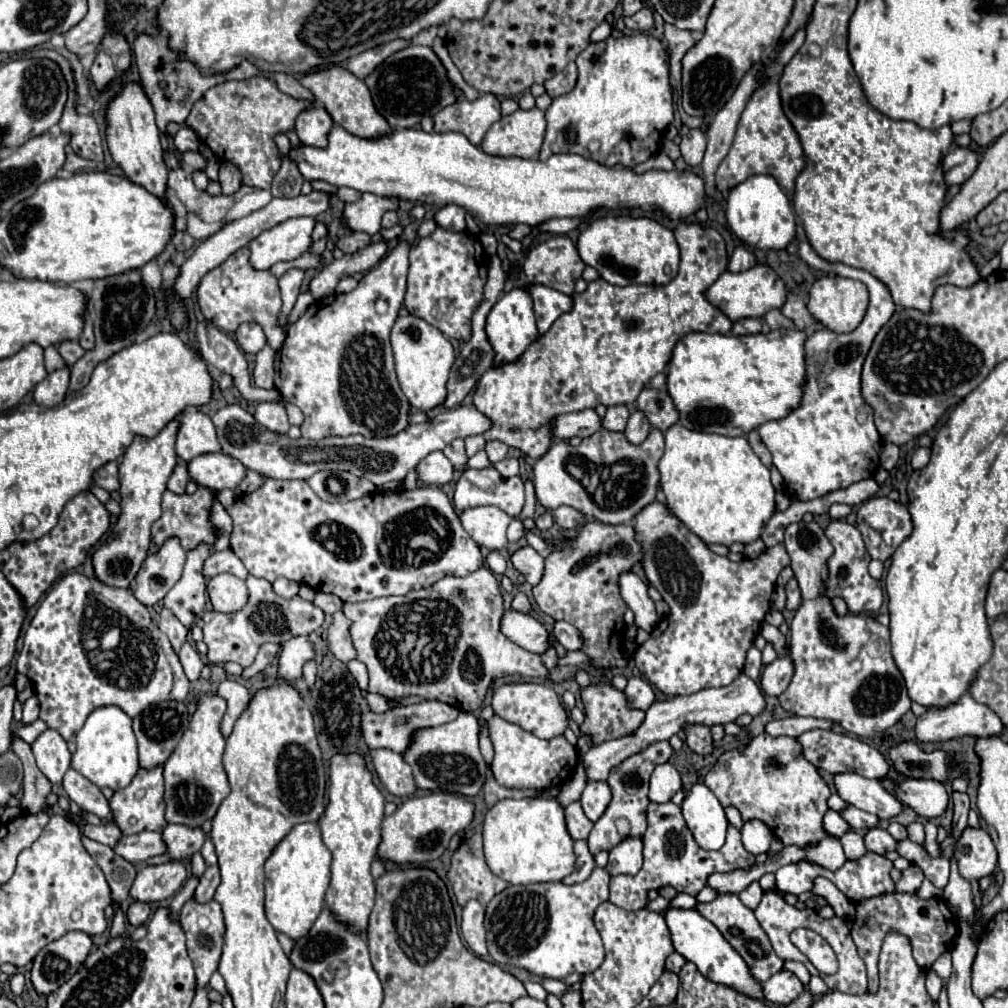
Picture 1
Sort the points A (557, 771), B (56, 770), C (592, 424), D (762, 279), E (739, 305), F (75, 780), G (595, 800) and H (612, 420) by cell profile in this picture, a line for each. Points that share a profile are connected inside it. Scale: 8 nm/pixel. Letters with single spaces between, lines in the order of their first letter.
A
B
C
D E
F
G
H

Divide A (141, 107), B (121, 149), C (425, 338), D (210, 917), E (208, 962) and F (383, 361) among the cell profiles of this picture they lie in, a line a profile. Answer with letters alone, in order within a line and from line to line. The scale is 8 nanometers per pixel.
A B
C
D E
F

